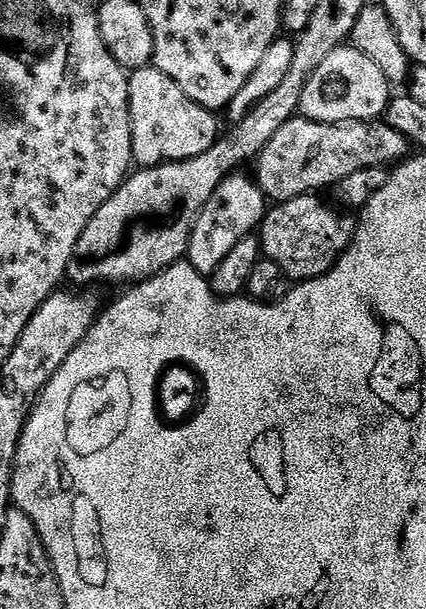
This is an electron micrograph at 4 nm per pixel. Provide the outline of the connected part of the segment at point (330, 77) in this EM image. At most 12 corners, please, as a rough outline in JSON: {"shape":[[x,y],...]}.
{"shape":[[358,49],[332,51],[298,113],[343,125],[376,121],[392,86]]}

